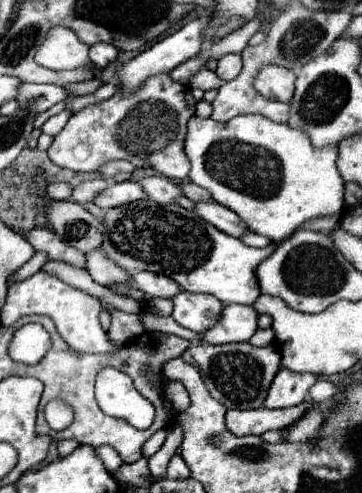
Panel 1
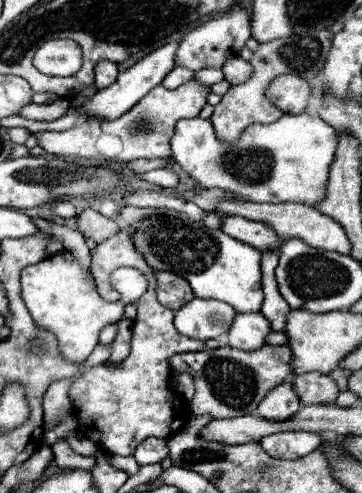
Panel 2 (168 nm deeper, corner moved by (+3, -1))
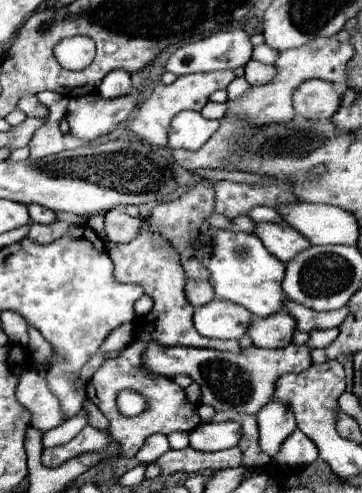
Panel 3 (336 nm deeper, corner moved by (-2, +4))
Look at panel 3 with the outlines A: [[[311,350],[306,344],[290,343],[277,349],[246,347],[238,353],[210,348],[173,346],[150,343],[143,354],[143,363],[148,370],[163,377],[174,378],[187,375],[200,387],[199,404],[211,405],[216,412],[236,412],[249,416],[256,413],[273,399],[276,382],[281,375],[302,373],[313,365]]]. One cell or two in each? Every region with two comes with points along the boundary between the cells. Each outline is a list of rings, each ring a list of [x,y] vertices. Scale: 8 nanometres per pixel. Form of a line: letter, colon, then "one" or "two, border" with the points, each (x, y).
A: one

